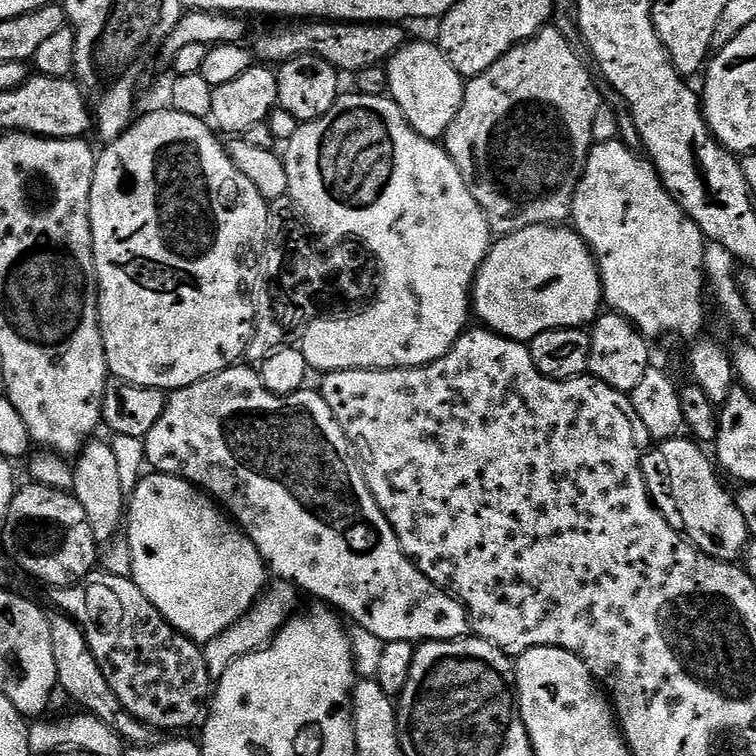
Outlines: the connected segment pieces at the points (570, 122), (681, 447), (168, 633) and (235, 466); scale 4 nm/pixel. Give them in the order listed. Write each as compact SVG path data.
M554 26L543 28L532 40L527 40L525 44L519 44L517 48L512 48L490 66L482 74L471 77L464 85L464 101L454 122L450 124L442 137L442 146L450 154L450 158L458 166L462 178L466 178L466 186L470 186L470 194L482 206L482 210L488 215L488 225L492 227L493 233L507 234L517 232L530 226L542 226L543 224L563 225L572 215L572 203L578 182L586 170L588 152L594 143L592 131L594 130L594 118L598 115L598 110L602 103L600 92L596 89L596 84L592 81L592 76L588 73L586 65L580 61L581 53L573 48L566 38Z
M682 439L665 440L659 445L664 464L668 467L668 480L672 483L672 500L680 515L679 527L692 545L710 558L739 561L750 543L746 518L742 518L742 510L738 510L735 495L724 489L713 457L709 453L708 457L704 453L707 451L695 439Z
M93 570L82 582L78 582L69 588L55 589L51 595L53 602L60 607L57 609L61 613L71 616L80 625L80 629L86 634L86 642L90 642L90 650L94 650L94 658L98 662L98 666L102 666L102 674L106 674L106 682L110 682L110 690L114 690L114 694L118 694L118 702L122 702L122 706L126 706L126 710L130 710L130 714L134 714L134 718L138 718L143 724L147 724L153 730L159 730L159 728L188 728L196 719L199 721L205 715L206 705L210 700L210 689L213 687L214 681L212 675L208 673L203 647L190 637L183 636L154 607L150 602L150 598L146 598L146 594L142 594L142 590L138 590L138 586L131 578L128 576L115 576L113 572L107 570Z
M244 367L227 368L210 378L194 382L190 386L177 388L167 397L162 418L158 420L154 430L150 430L150 434L143 439L147 467L171 476L181 476L184 480L190 481L197 488L207 492L213 500L223 505L227 515L244 529L244 533L260 551L260 556L268 565L273 577L289 580L301 593L309 592L310 595L317 596L320 599L317 601L331 606L349 621L352 619L351 623L355 627L370 630L370 634L375 634L379 640L394 643L403 640L427 642L465 639L470 632L468 609L449 592L443 592L437 584L430 582L430 578L426 578L426 574L422 574L422 570L418 570L416 563L402 550L386 514L378 506L374 494L370 494L370 486L364 477L364 468L360 464L360 457L356 455L356 449L348 441L348 435L344 433L342 426L334 418L330 406L326 406L326 402L320 397L319 391L301 390L289 396L279 396L266 390L264 380L255 367Z

